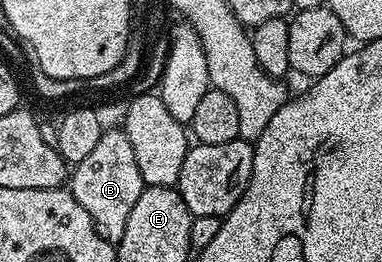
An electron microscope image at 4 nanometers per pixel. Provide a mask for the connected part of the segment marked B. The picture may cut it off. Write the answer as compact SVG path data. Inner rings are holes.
M123 128L105 129L98 144L86 155L86 160L75 163L70 170L70 189L74 200L90 212L90 220L94 220L94 228L102 240L113 244L122 240L122 232L126 232L126 220L130 220L130 212L144 191L142 172L138 172L138 160L134 160L134 148L130 145L130 136L126 136Z

